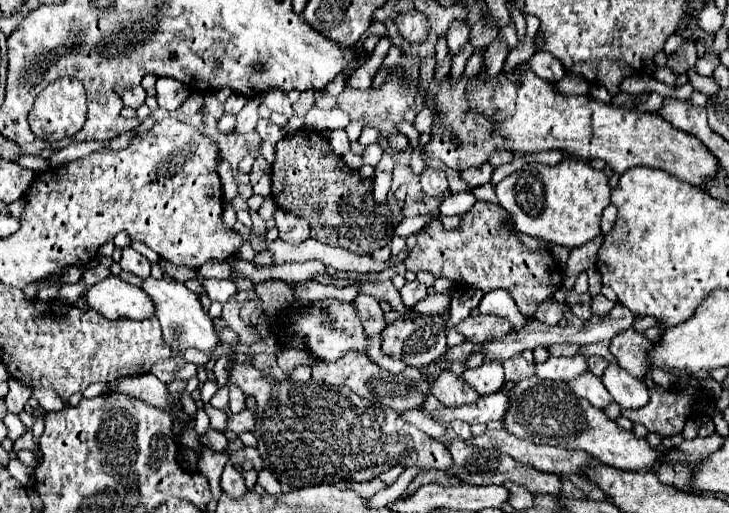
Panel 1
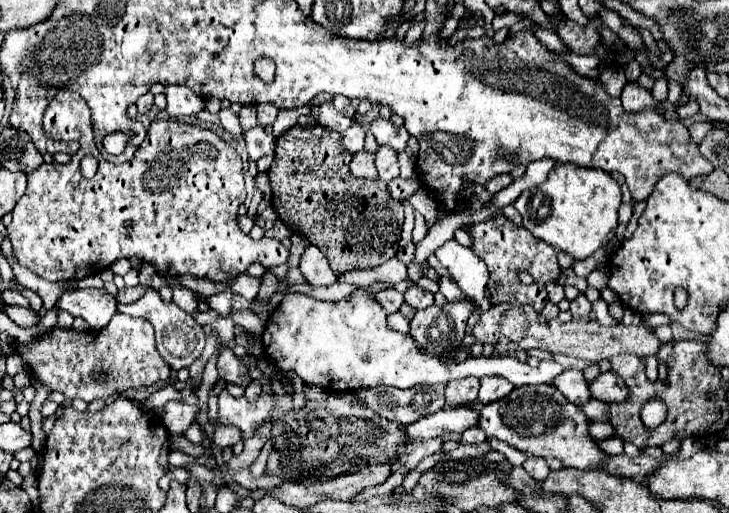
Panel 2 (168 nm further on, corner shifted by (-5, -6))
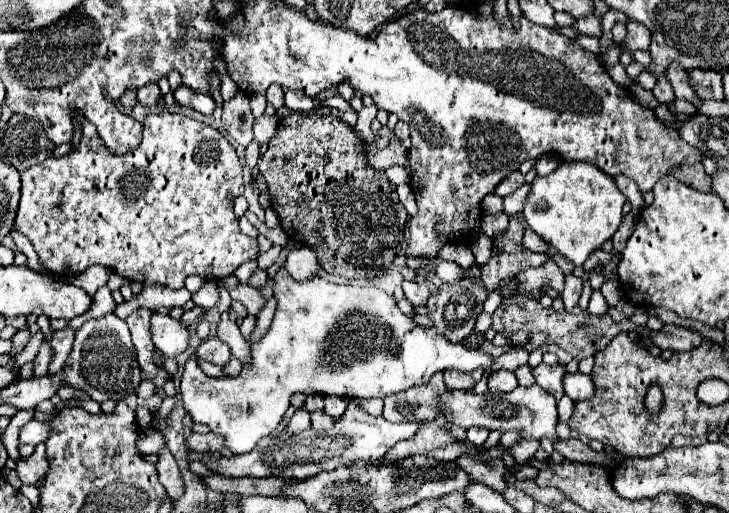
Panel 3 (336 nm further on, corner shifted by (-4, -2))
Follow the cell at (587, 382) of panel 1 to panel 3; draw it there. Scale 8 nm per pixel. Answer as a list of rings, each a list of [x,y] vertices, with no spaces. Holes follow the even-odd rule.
[[[539,364],[535,368],[531,368],[531,374],[535,378],[535,382],[547,390],[551,396],[555,396],[555,400],[561,400],[563,392],[563,374],[565,374],[565,366],[547,366],[547,364]]]

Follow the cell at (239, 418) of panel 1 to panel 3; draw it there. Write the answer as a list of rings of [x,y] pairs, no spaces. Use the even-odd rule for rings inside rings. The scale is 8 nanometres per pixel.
[[[191,434],[185,438],[185,446],[193,452],[215,452],[217,448],[223,446],[221,436],[209,434]]]

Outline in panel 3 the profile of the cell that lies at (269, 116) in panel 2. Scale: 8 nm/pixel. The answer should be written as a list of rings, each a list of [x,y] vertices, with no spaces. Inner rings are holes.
[[[271,84],[271,86],[267,88],[267,102],[273,104],[275,110],[277,110],[277,108],[283,108],[283,106],[285,106],[285,104],[283,104],[283,94],[285,94],[283,86],[279,86],[279,84]]]

